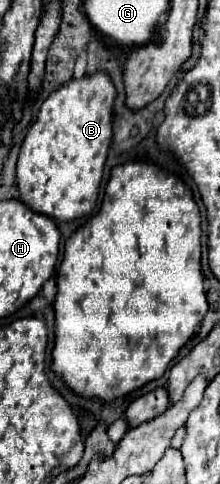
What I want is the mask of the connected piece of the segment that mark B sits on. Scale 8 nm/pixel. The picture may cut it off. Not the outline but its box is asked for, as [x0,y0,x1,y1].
[16,72,114,222]

